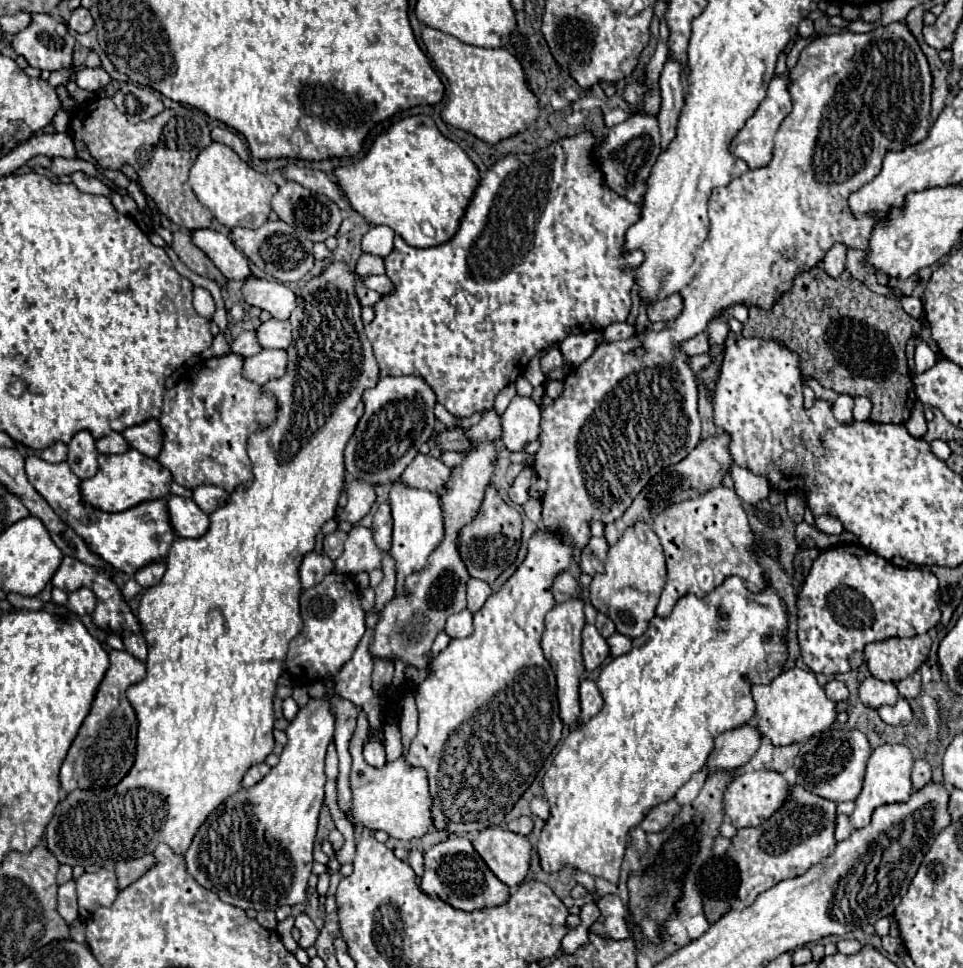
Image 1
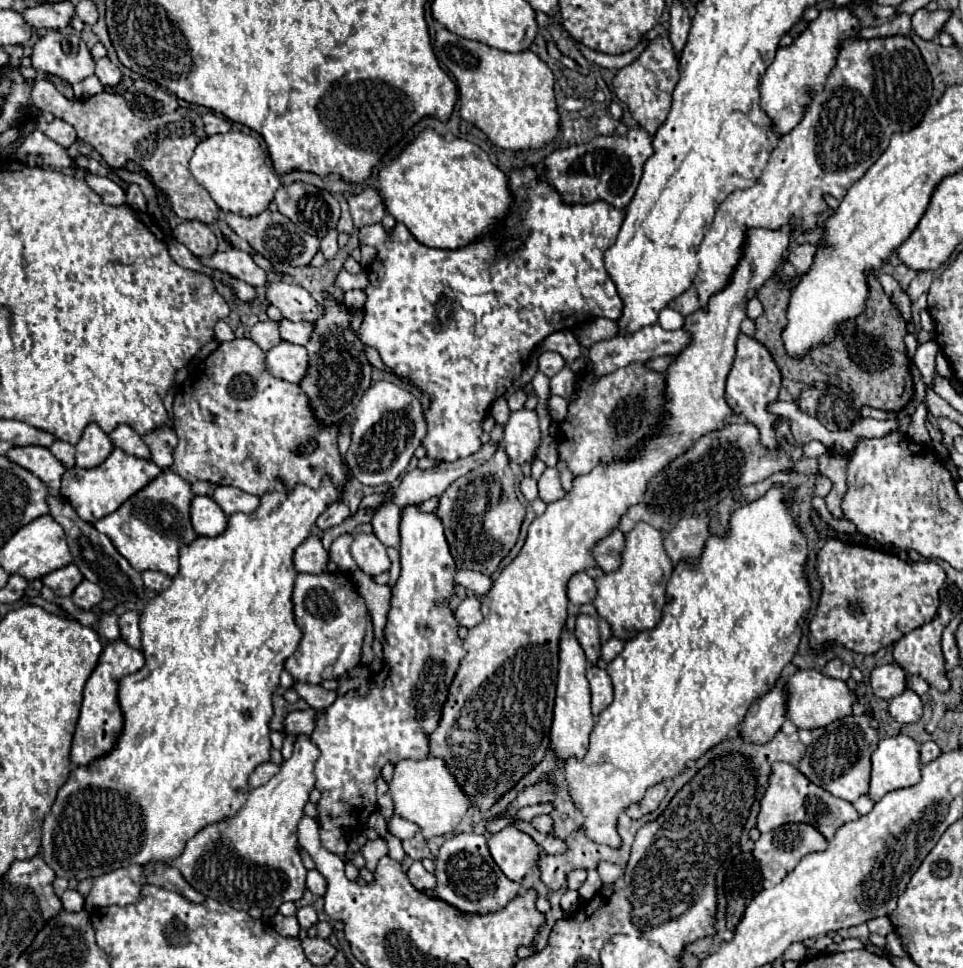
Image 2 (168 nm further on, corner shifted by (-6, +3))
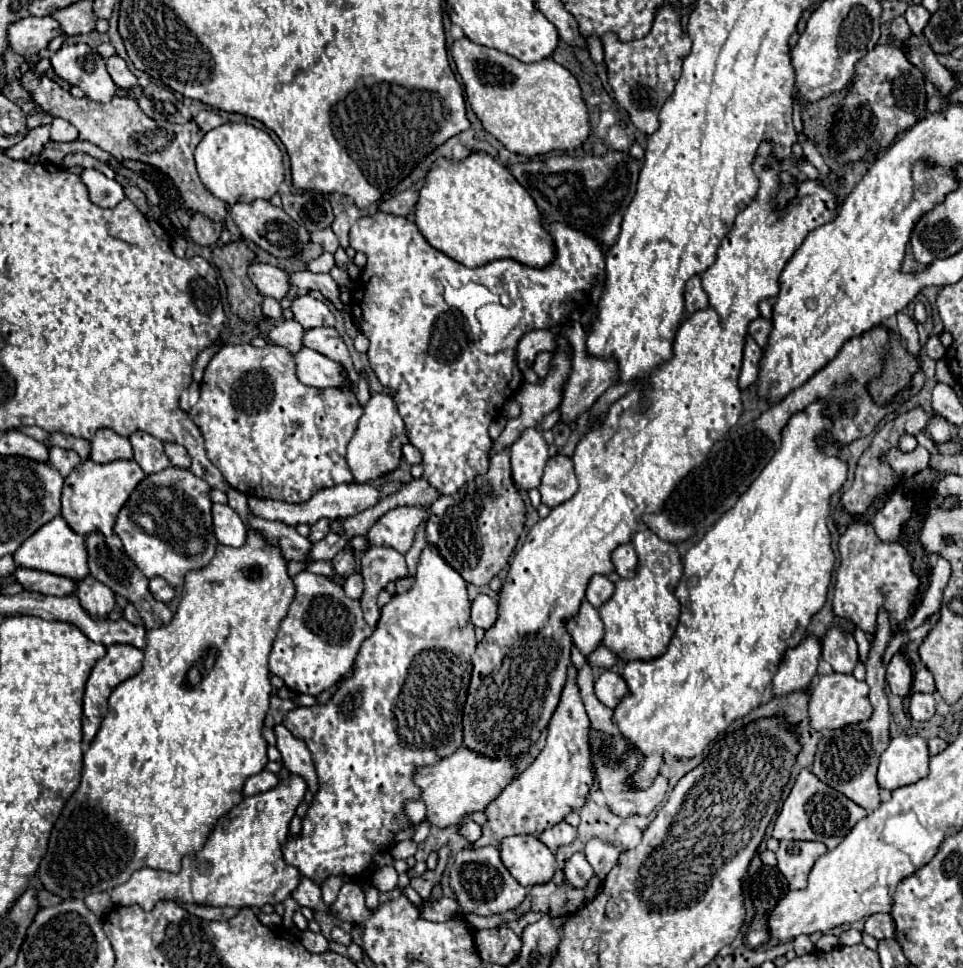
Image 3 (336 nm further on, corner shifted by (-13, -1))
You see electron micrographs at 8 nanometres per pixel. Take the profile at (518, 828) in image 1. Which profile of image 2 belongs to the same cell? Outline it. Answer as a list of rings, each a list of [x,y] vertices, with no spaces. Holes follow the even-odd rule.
[[[539,815],[539,817],[535,817],[535,819],[531,821],[531,825],[533,825],[539,833],[549,833],[549,831],[553,829],[553,821],[551,821],[549,815]]]

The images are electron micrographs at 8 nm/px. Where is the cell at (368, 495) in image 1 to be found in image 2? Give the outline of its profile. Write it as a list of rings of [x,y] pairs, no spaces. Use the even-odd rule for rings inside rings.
[[[337,501],[337,503],[329,505],[327,511],[317,519],[317,527],[329,529],[329,527],[339,525],[339,523],[345,521],[347,517],[349,517],[349,507],[347,507],[343,501]]]

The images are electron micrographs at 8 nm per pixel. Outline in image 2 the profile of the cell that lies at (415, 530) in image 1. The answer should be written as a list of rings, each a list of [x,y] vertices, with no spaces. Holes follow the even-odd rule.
[[[407,505],[401,511],[401,577],[393,589],[391,609],[387,617],[387,643],[383,645],[385,665],[383,671],[373,679],[371,693],[361,699],[357,691],[349,691],[343,697],[327,707],[325,713],[319,713],[317,725],[311,733],[313,743],[319,747],[321,757],[315,763],[315,787],[321,791],[319,801],[319,831],[321,841],[327,851],[343,857],[345,855],[345,841],[343,829],[361,831],[367,823],[367,817],[377,811],[377,797],[375,797],[375,775],[381,767],[391,761],[397,763],[401,759],[425,759],[429,753],[427,735],[437,727],[441,717],[441,707],[447,697],[447,689],[453,681],[455,669],[463,659],[463,643],[457,637],[457,621],[449,607],[445,605],[453,593],[453,575],[455,575],[455,561],[449,553],[449,545],[445,539],[445,527],[437,513],[425,513],[419,505]]]

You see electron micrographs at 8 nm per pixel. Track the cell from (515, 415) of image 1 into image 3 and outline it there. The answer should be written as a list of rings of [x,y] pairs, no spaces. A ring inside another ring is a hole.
[[[526,429],[522,437],[516,443],[512,443],[510,449],[512,481],[516,489],[538,489],[546,461],[550,459],[548,443],[544,441],[542,433],[538,429]]]

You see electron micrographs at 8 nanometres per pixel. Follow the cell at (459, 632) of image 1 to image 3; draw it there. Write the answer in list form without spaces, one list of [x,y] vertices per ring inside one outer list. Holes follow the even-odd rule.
[[[478,595],[472,601],[472,623],[482,629],[490,629],[498,617],[498,603],[488,595]]]

